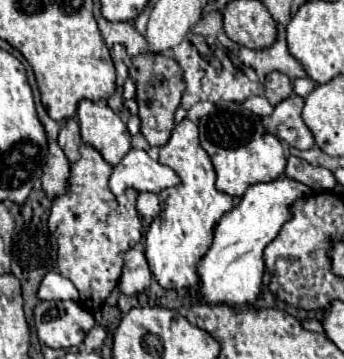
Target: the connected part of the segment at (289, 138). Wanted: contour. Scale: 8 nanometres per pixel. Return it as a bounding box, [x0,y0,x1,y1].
[262,95,314,149]

